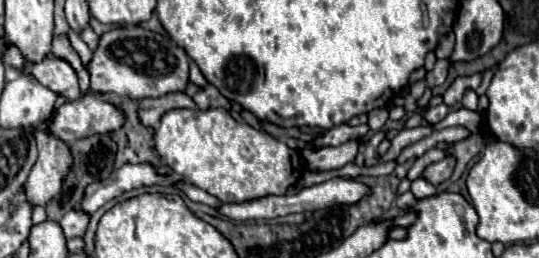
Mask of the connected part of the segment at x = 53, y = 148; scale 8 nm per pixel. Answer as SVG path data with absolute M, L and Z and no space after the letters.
M34 126L25 127L24 131L36 138L40 152L24 188L34 206L46 206L48 200L62 188L62 180L68 174L72 156L68 156L68 146L62 140L56 140L52 134Z

